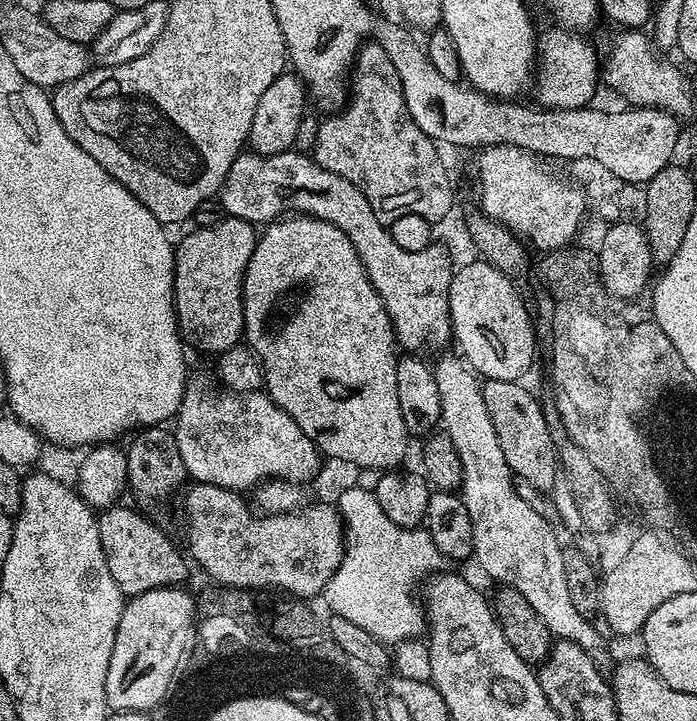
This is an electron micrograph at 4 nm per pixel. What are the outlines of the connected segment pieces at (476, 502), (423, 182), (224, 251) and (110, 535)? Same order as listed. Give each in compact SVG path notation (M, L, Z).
M444 356L434 364L434 371L438 394L442 398L442 424L448 427L445 428L446 434L454 442L464 467L462 497L473 520L475 563L522 564L524 568L516 578L514 588L546 622L553 637L574 640L592 655L599 655L602 648L599 632L572 604L562 562L563 547L552 533L553 525L515 492L514 473L502 454L498 434L494 434L494 422L490 422L490 414L486 410L481 381L465 363L457 360Z
M365 43L356 54L354 71L350 76L351 100L353 96L352 104L350 100L350 102L343 105L342 110L329 115L332 116L329 120L327 118L321 119L318 126L317 141L314 142L311 155L314 157L316 163L321 164L326 170L330 170L334 174L346 178L346 182L354 182L354 186L358 186L358 190L362 190L362 194L366 194L366 202L370 202L370 210L374 210L374 214L378 217L381 224L391 226L398 218L402 218L402 214L418 214L422 218L435 222L444 218L446 214L449 214L454 205L454 199L452 199L452 180L448 177L448 172L444 169L443 162L440 161L441 149L438 147L436 141L428 137L427 131L421 125L420 128L416 125L417 117L406 106L406 98L402 90L402 78L398 78L398 70L390 58L387 47L383 43L380 43L381 45L372 43Z
M230 215L223 219L194 229L181 244L179 241L175 245L176 273L172 287L183 339L191 347L193 344L215 354L228 352L241 343L244 275L258 239L257 229L249 220Z
M120 507L103 509L98 516L102 550L105 551L110 574L114 574L114 582L118 582L120 591L125 597L131 598L146 594L150 590L183 585L183 580L188 576L189 561L186 556L184 561L184 556L176 549L175 542L142 513L135 512L132 508Z

